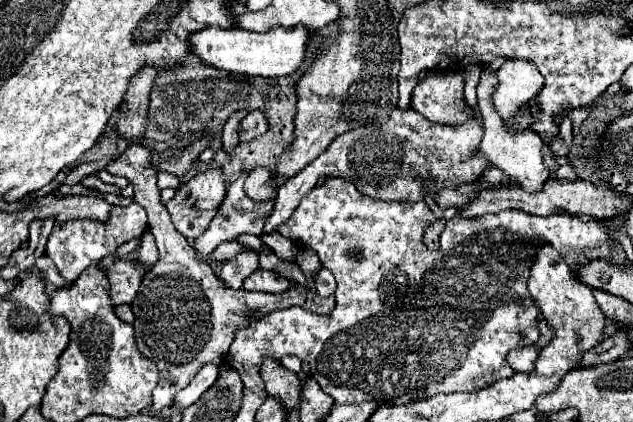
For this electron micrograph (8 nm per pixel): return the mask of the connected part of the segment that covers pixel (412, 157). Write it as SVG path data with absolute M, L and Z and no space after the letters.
M396 108L384 126L362 126L346 132L344 136L338 136L312 164L308 164L308 168L302 168L294 178L286 180L278 188L274 210L264 224L264 234L276 232L292 216L294 208L316 186L320 176L350 180L362 194L370 198L400 200L412 204L416 200L424 200L422 180L428 176L436 180L436 186L430 192L432 198L436 198L442 188L470 184L488 166L482 156L476 156L482 134L482 126L476 122L476 118L468 120L468 124L462 124L460 128L448 128L442 124L432 124L416 110L400 112Z

